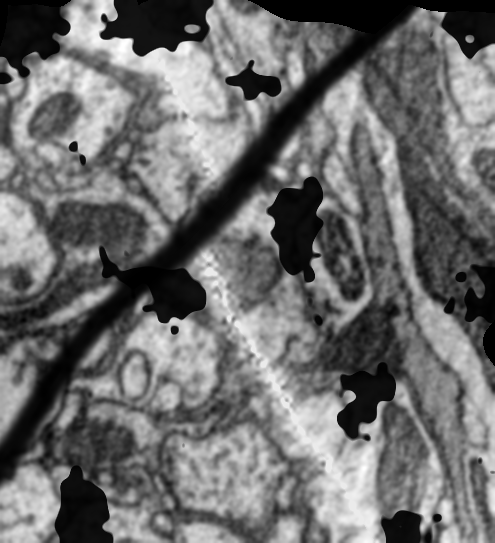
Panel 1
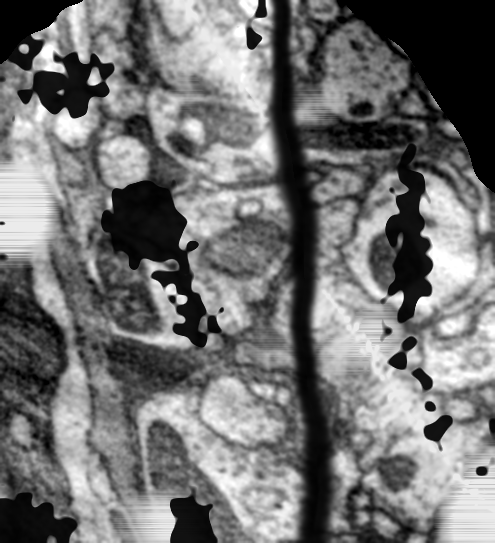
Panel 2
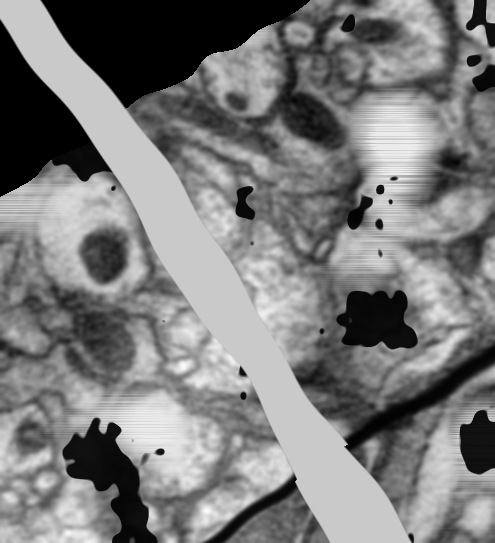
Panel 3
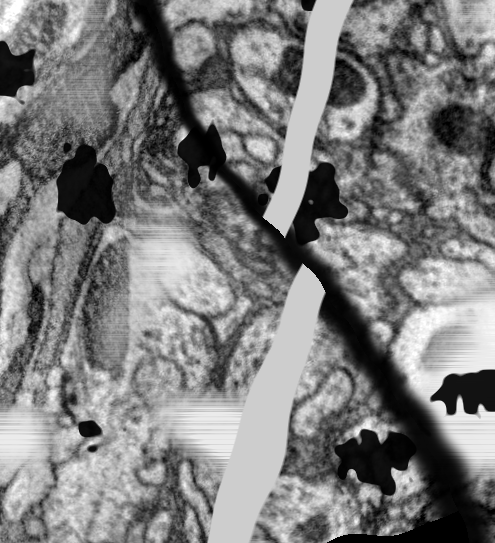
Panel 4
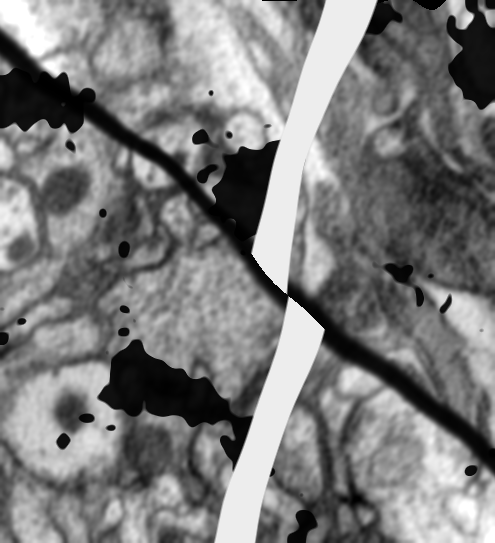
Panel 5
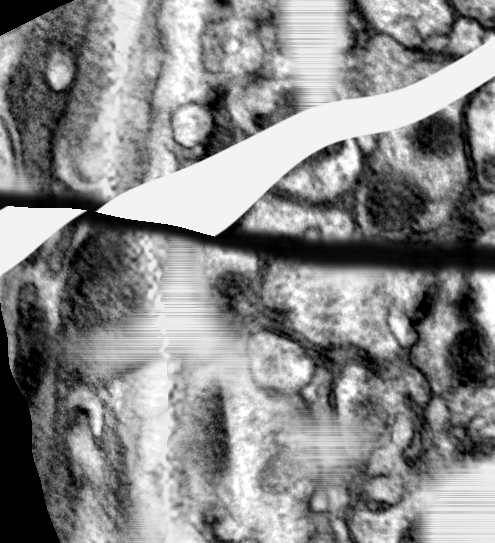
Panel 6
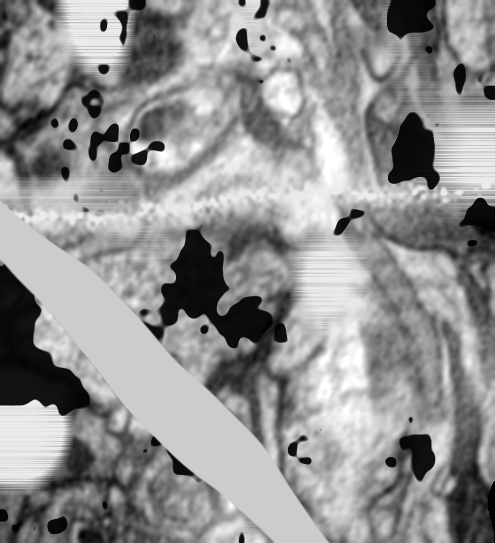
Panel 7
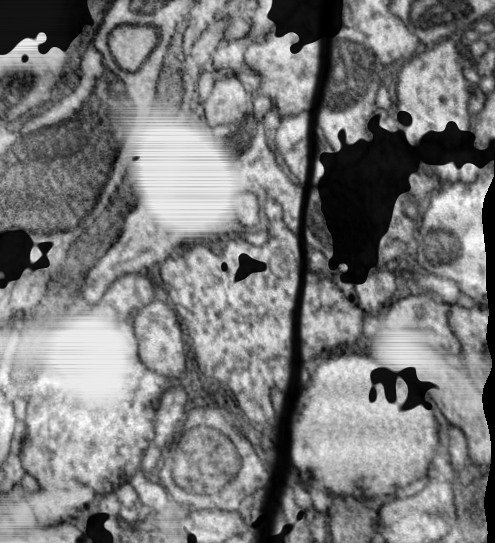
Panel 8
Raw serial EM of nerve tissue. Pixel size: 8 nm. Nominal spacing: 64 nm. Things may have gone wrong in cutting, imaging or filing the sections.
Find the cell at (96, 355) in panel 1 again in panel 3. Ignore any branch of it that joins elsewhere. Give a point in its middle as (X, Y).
(216, 222)

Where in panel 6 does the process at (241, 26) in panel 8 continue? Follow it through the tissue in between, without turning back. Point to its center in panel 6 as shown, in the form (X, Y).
(154, 57)

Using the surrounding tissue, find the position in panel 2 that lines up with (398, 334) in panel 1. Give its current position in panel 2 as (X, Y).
(112, 379)

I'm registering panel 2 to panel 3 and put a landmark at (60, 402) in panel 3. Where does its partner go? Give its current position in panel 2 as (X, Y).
(388, 429)

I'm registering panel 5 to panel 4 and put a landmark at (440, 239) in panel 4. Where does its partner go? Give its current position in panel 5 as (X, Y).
(78, 294)

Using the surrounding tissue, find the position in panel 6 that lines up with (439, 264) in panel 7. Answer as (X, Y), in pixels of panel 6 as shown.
(123, 392)

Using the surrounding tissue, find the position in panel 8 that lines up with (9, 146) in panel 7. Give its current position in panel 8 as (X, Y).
(442, 184)

